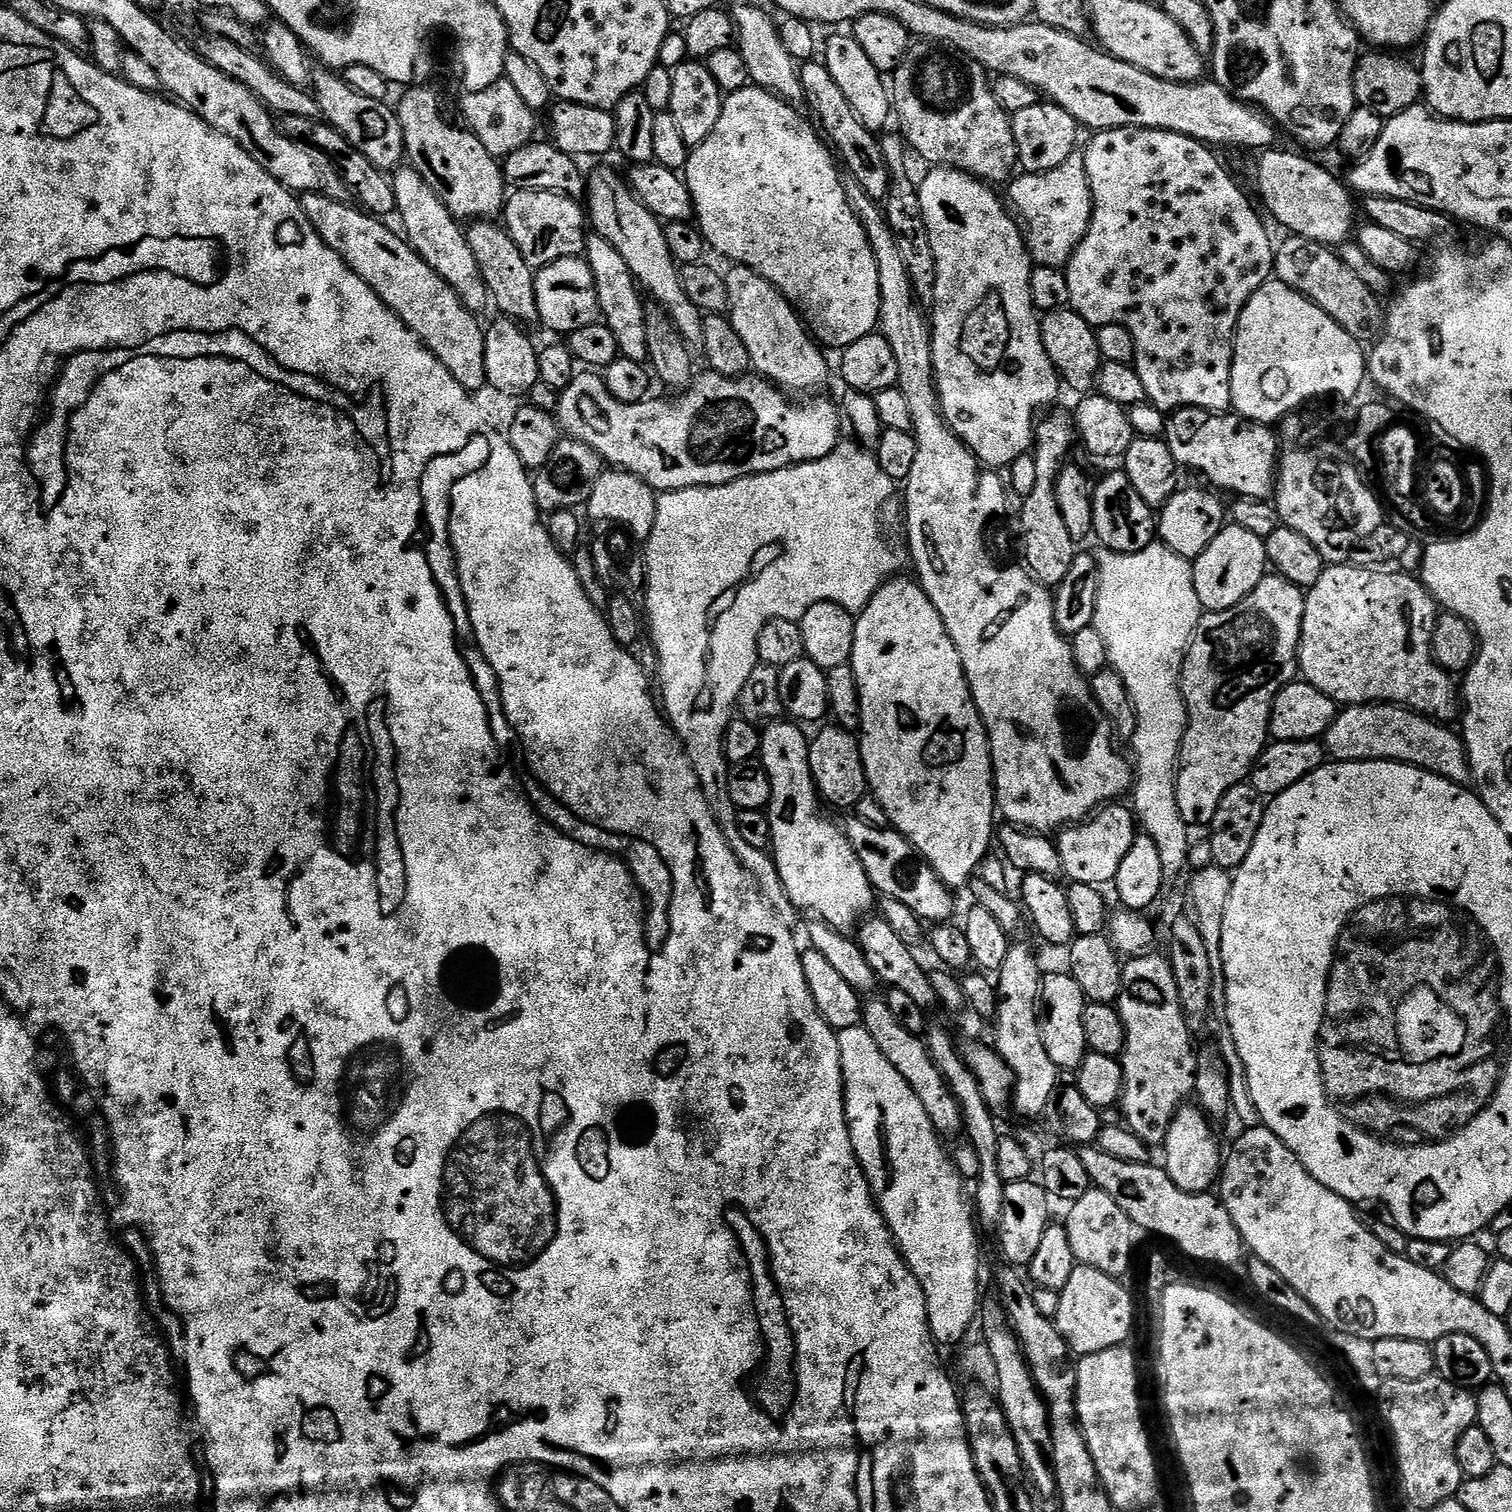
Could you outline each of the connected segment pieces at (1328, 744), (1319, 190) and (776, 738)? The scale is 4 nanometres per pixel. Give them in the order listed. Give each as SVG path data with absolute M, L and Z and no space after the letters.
M1358 704L1348 706L1337 715L1336 720L1322 737L1327 755L1333 761L1341 760L1396 760L1399 764L1413 764L1415 768L1424 768L1427 772L1438 774L1455 784L1467 785L1472 780L1472 767L1468 761L1468 750L1459 731L1451 732L1451 727L1411 712L1398 704Z
M1268 150L1263 153L1264 156L1260 161L1256 164L1256 188L1260 191L1260 200L1259 203L1263 205L1265 204L1268 207L1268 212L1273 216L1274 219L1277 220L1278 223L1281 224L1284 228L1289 228L1287 231L1291 233L1293 236L1301 236L1302 238L1306 238L1307 240L1313 240L1314 242L1318 242L1319 244L1327 244L1329 246L1339 246L1345 241L1349 239L1353 235L1354 225L1357 223L1356 220L1356 212L1358 216L1358 208L1352 205L1352 199L1354 199L1353 193L1350 191L1347 183L1343 179L1340 180L1335 176L1332 172L1327 172L1326 169L1323 168L1320 164L1315 164L1312 160L1307 160L1304 156L1295 156L1292 152L1276 152L1277 150Z
M781 718L769 723L760 734L758 760L763 764L770 778L770 802L766 809L772 831L770 855L776 861L776 869L784 893L788 896L789 905L793 909L796 907L804 912L813 912L811 915L815 919L824 920L831 928L837 928L840 932L848 934L859 925L865 914L873 911L874 889L862 870L862 862L858 862L858 854L854 854L854 848L844 837L844 831L840 829L839 823L835 819L832 821L824 817L825 809L822 807L808 765L810 740L807 735L804 737L803 730L805 731L799 723Z

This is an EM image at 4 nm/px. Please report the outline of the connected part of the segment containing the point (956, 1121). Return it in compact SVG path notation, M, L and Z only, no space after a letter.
M876 998L865 999L862 1004L863 1028L870 1034L870 1038L874 1038L878 1050L882 1050L882 1054L886 1054L890 1066L894 1066L894 1070L898 1070L898 1074L902 1074L902 1078L906 1078L906 1082L910 1082L910 1090L914 1090L914 1094L918 1094L918 1099L921 1100L926 1114L930 1114L930 1122L935 1126L937 1133L944 1138L956 1135L959 1137L964 1126L962 1110L958 1106L954 1094L950 1094L950 1086L944 1081L944 1075L938 1070L938 1066L934 1066L928 1053L927 1043L921 1037L910 1034L910 1030L906 1030L906 1026L901 1026L895 1020L894 1014L890 1014L890 1006L887 1002L883 999L872 999Z

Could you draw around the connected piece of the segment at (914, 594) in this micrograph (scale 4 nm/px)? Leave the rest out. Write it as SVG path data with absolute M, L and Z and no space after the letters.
M893 578L887 580L881 586L874 598L870 598L868 605L855 617L856 629L854 630L854 646L852 647L852 659L850 661L854 670L854 678L858 682L858 694L860 695L860 726L858 739L860 741L860 753L866 770L868 787L871 795L886 810L886 818L889 825L895 828L916 847L917 852L923 856L925 862L938 874L938 878L953 890L963 889L973 876L977 875L980 863L989 855L994 844L994 828L992 832L992 815L998 812L996 802L996 785L992 774L992 747L988 744L988 732L984 729L984 723L980 717L980 711L972 700L972 691L968 685L968 679L962 666L962 658L949 638L946 626L930 598L924 593L923 588L915 579L900 580Z

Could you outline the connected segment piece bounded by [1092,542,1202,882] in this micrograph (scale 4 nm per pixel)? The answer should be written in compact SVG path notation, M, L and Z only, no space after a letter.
M1153 542L1150 546L1146 546L1146 550L1135 552L1134 554L1126 554L1125 556L1120 552L1101 551L1098 556L1098 565L1100 568L1098 604L1092 623L1098 630L1098 634L1102 634L1102 642L1106 642L1108 663L1122 678L1122 682L1130 694L1132 705L1136 711L1136 729L1130 741L1132 752L1136 755L1136 764L1134 760L1134 783L1130 789L1130 797L1132 796L1130 804L1134 809L1134 815L1139 827L1142 829L1143 835L1151 838L1158 850L1158 858L1162 862L1165 881L1172 882L1172 879L1188 864L1188 832L1190 832L1190 826L1184 821L1182 814L1178 814L1178 806L1176 805L1176 769L1180 759L1180 747L1184 741L1184 731L1188 728L1188 707L1184 704L1184 694L1180 690L1180 671L1184 669L1184 655L1188 652L1188 643L1192 641L1192 635L1202 615L1198 594L1194 590L1193 561L1186 557L1180 557L1174 550L1161 542Z

